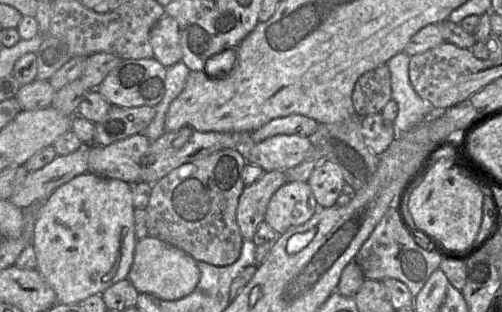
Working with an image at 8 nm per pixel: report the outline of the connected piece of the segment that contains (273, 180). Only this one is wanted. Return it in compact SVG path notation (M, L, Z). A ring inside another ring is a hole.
M286 171L264 172L259 180L245 186L236 209L237 223L245 240L252 240L272 195L287 182Z

